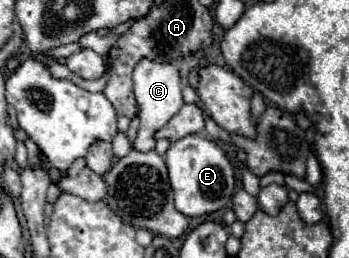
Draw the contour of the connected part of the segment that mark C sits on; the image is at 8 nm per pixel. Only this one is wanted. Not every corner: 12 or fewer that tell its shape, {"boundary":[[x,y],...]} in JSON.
{"boundary":[[142,58],[132,72],[140,128],[132,148],[154,132],[184,104],[178,68]]}

